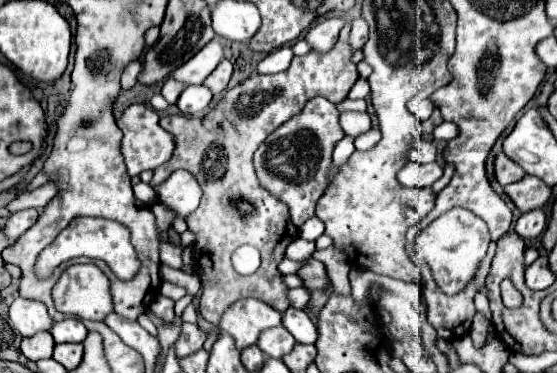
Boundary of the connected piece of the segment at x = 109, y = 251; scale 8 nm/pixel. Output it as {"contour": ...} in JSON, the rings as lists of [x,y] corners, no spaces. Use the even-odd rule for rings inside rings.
{"contour":[[[76,217],[38,257],[36,261],[36,273],[40,277],[48,277],[60,263],[70,261],[72,257],[92,257],[92,259],[102,259],[110,265],[110,269],[120,277],[120,279],[132,279],[134,273],[138,271],[138,257],[136,251],[132,249],[132,243],[128,241],[128,229],[116,221],[100,219],[100,217]]]}

